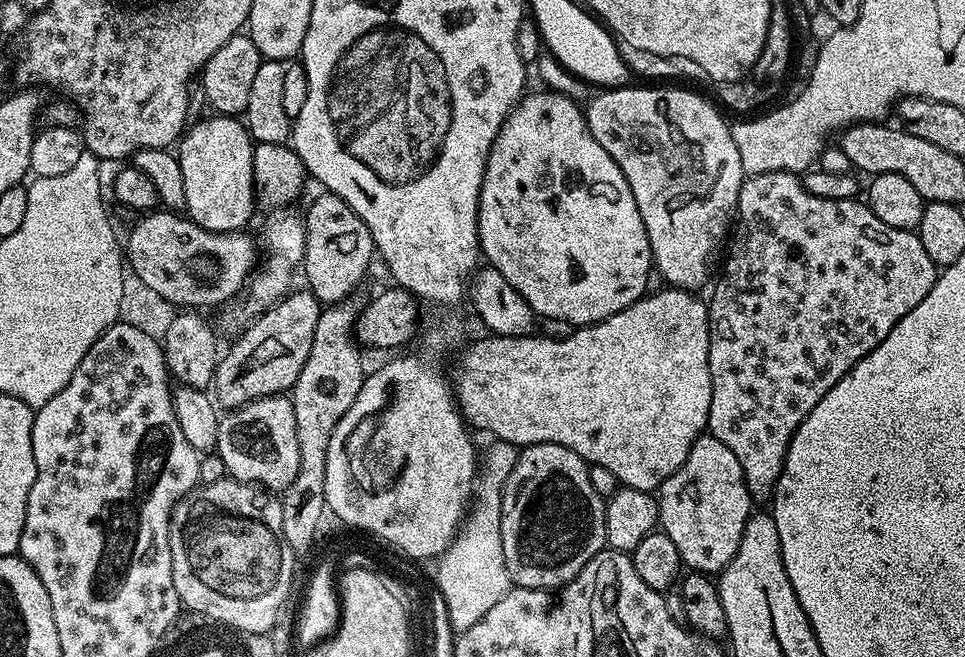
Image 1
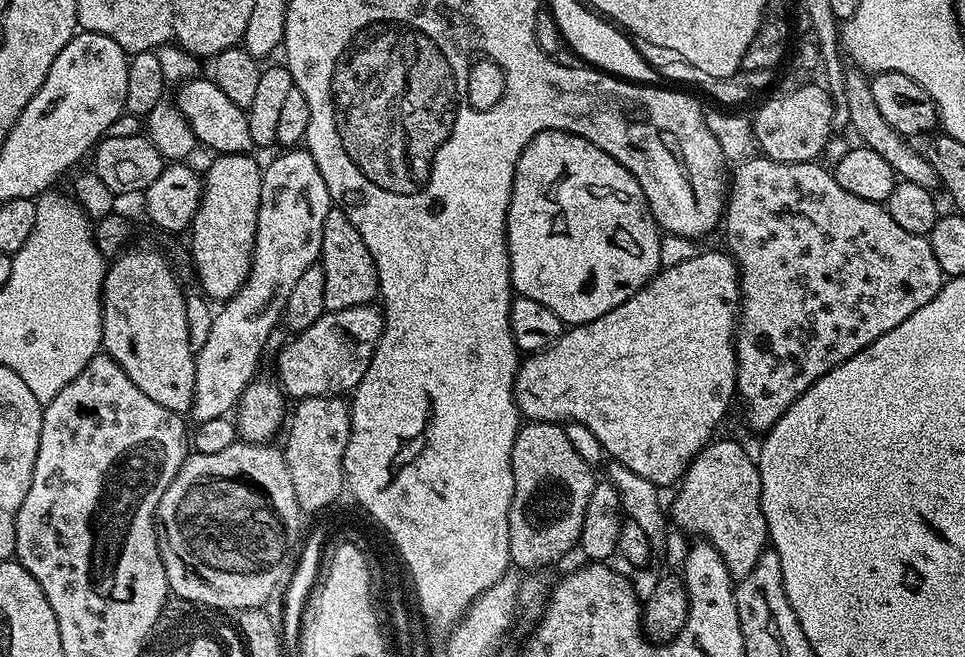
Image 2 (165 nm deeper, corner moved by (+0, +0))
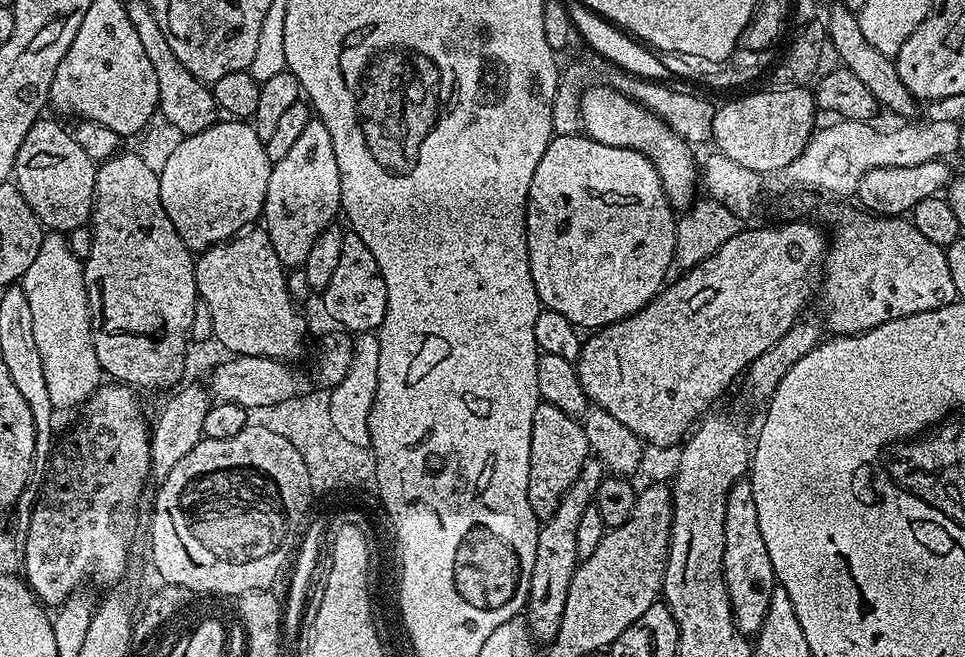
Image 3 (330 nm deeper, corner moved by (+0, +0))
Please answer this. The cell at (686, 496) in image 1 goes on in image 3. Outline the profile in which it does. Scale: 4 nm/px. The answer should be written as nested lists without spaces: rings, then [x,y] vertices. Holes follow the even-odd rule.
[[[748,478],[732,485],[730,494],[724,500],[722,571],[736,628],[746,637],[755,637],[766,618],[770,594],[778,585],[774,566],[770,566],[766,542],[762,542],[762,530],[758,530],[758,510],[754,506],[754,490]]]

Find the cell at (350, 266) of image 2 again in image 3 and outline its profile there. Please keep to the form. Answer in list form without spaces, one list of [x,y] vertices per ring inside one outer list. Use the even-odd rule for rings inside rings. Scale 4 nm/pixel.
[[[345,231],[342,238],[342,254],[338,258],[338,267],[330,277],[330,282],[322,293],[324,312],[349,334],[362,332],[375,333],[386,318],[386,282],[380,273],[374,254],[370,254],[366,242],[358,238],[354,231]]]

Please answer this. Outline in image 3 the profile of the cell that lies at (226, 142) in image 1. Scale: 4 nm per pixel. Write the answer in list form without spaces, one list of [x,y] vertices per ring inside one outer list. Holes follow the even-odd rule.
[[[252,226],[239,232],[230,240],[223,240],[213,248],[206,248],[195,257],[196,291],[199,299],[210,306],[212,334],[215,343],[225,348],[225,353],[237,356],[265,356],[285,362],[295,361],[295,356],[304,348],[304,335],[308,324],[296,313],[298,307],[290,290],[286,290],[284,263],[274,254],[274,246],[263,227]]]

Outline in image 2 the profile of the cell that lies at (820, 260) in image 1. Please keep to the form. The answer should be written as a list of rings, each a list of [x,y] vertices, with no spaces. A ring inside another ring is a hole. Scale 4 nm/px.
[[[763,154],[753,155],[747,160],[739,161],[735,165],[736,173],[731,173],[730,187],[726,192],[726,207],[722,217],[722,232],[724,228],[724,240],[726,251],[729,256],[736,262],[736,267],[740,269],[740,310],[736,321],[736,396],[744,399],[744,416],[748,419],[748,424],[757,434],[763,434],[774,426],[774,422],[778,422],[778,418],[782,418],[782,414],[786,414],[786,410],[790,405],[798,399],[806,390],[810,390],[810,386],[814,386],[814,382],[818,382],[818,378],[822,378],[830,370],[834,370],[842,362],[846,362],[854,354],[858,354],[866,346],[870,346],[882,334],[886,334],[890,330],[894,330],[894,326],[898,326],[898,322],[906,322],[906,318],[910,318],[910,314],[914,314],[914,310],[922,310],[922,306],[926,306],[926,302],[930,302],[930,298],[934,298],[934,294],[938,294],[938,290],[944,285],[946,279],[944,271],[938,266],[938,258],[934,258],[934,250],[930,250],[930,242],[927,236],[919,236],[918,234],[910,234],[910,230],[902,230],[902,226],[898,226],[898,222],[894,222],[894,218],[890,218],[887,207],[884,204],[875,204],[866,198],[858,198],[854,194],[850,194],[850,190],[842,190],[842,186],[838,186],[835,175],[831,171],[828,172],[820,165],[820,162],[809,162],[807,164],[787,164],[786,162],[778,162],[770,160]]]

